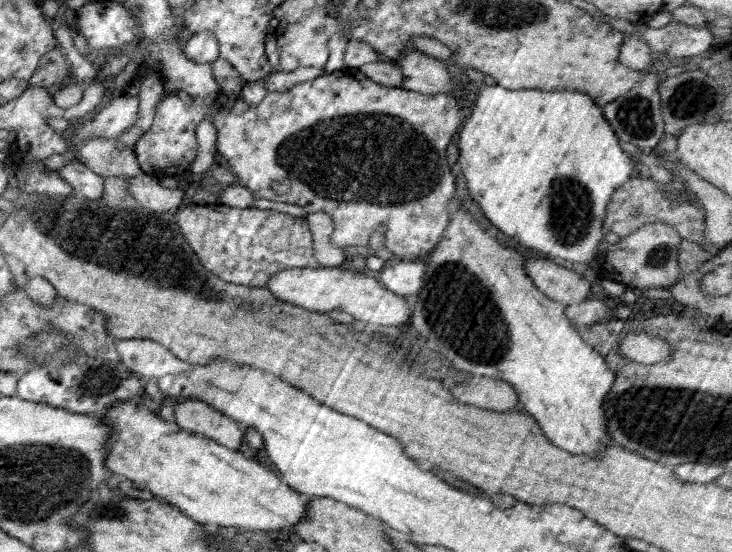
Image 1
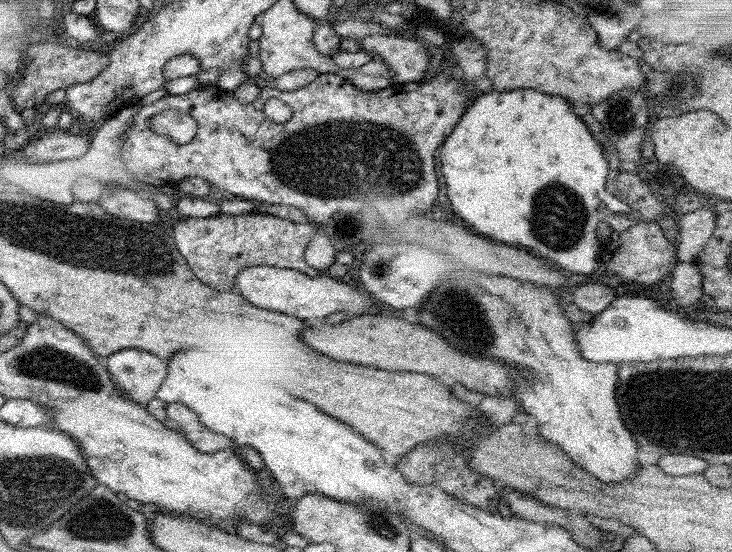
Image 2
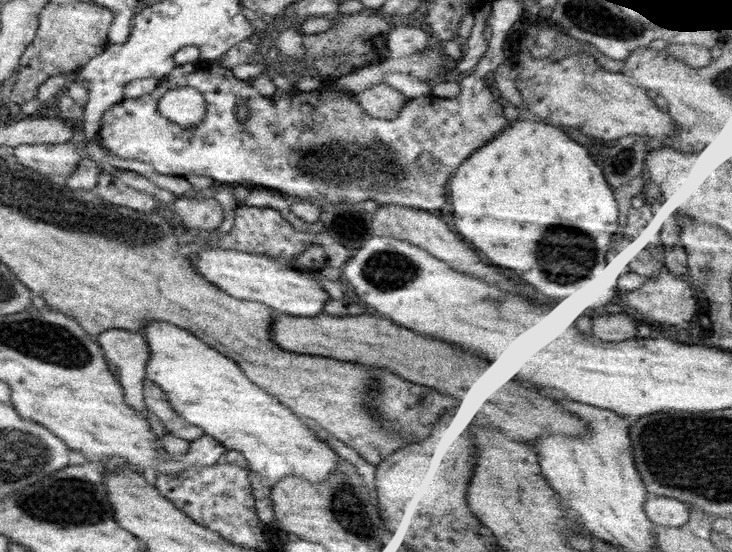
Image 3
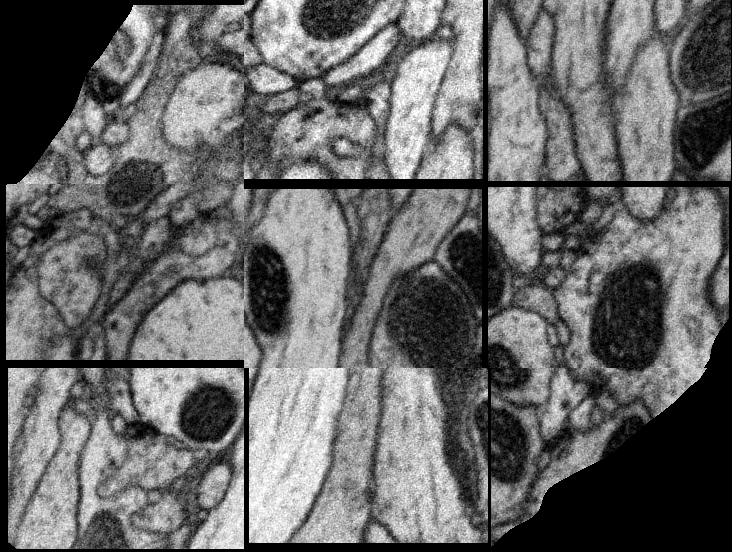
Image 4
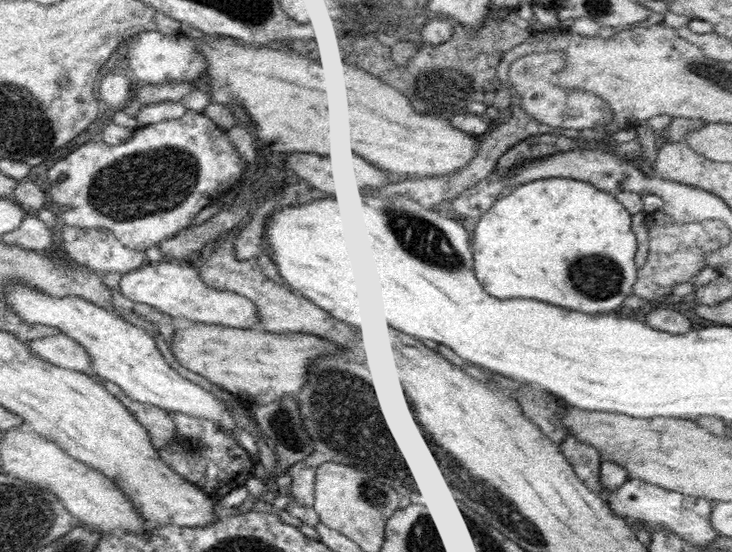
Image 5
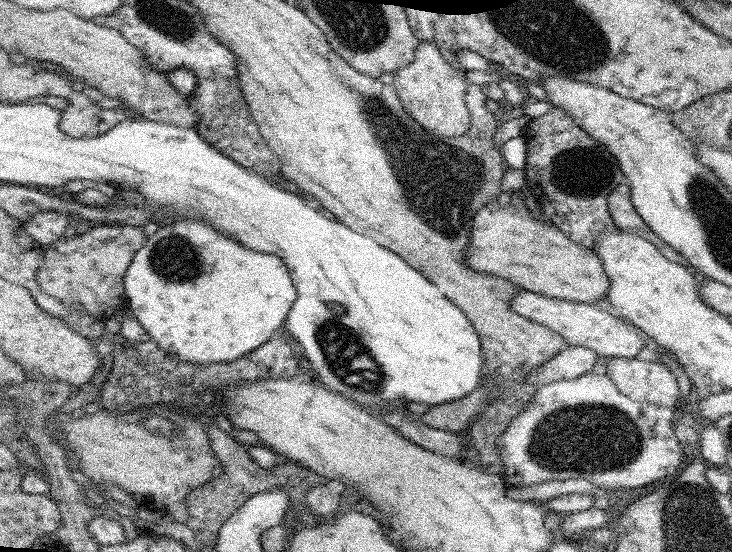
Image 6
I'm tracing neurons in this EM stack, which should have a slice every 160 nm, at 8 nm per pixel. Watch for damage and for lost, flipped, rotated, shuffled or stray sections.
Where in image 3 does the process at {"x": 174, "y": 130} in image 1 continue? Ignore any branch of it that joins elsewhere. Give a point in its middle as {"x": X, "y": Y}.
{"x": 321, "y": 146}

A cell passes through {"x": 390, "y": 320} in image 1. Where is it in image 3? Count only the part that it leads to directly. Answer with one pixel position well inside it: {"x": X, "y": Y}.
{"x": 253, "y": 278}

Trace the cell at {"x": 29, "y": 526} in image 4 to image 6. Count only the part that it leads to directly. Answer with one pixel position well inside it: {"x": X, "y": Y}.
{"x": 46, "y": 349}

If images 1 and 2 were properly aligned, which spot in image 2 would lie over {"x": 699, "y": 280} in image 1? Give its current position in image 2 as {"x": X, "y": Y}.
{"x": 692, "y": 269}

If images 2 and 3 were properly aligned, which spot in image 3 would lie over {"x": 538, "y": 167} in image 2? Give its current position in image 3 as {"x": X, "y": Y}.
{"x": 552, "y": 191}

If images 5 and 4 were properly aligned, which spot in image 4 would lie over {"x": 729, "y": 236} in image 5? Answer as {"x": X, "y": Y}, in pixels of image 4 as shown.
{"x": 108, "y": 504}

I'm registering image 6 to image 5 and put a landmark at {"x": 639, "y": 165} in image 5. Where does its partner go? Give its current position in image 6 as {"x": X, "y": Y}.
{"x": 106, "y": 366}

